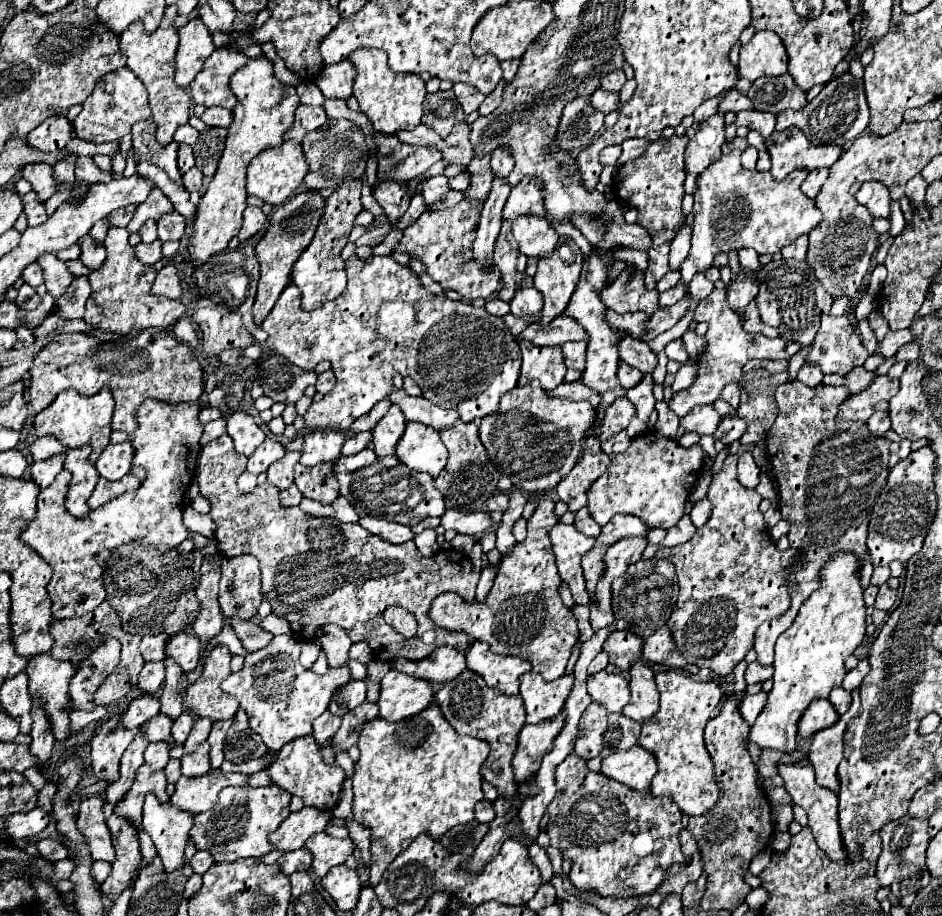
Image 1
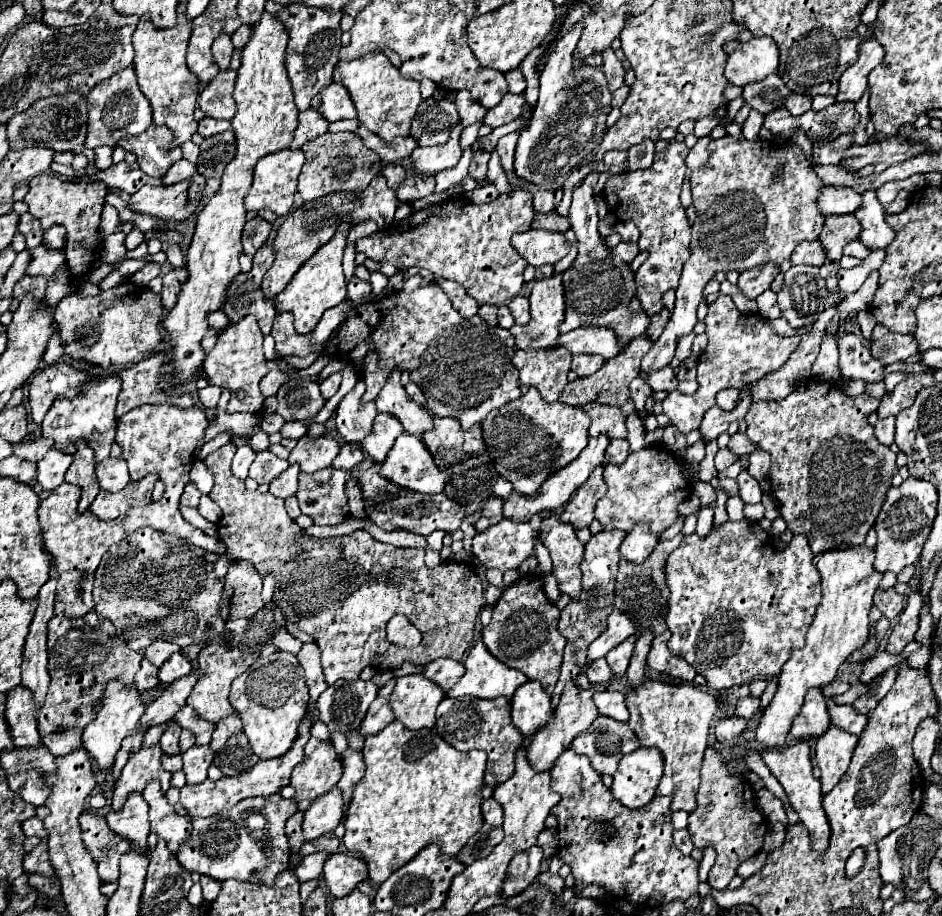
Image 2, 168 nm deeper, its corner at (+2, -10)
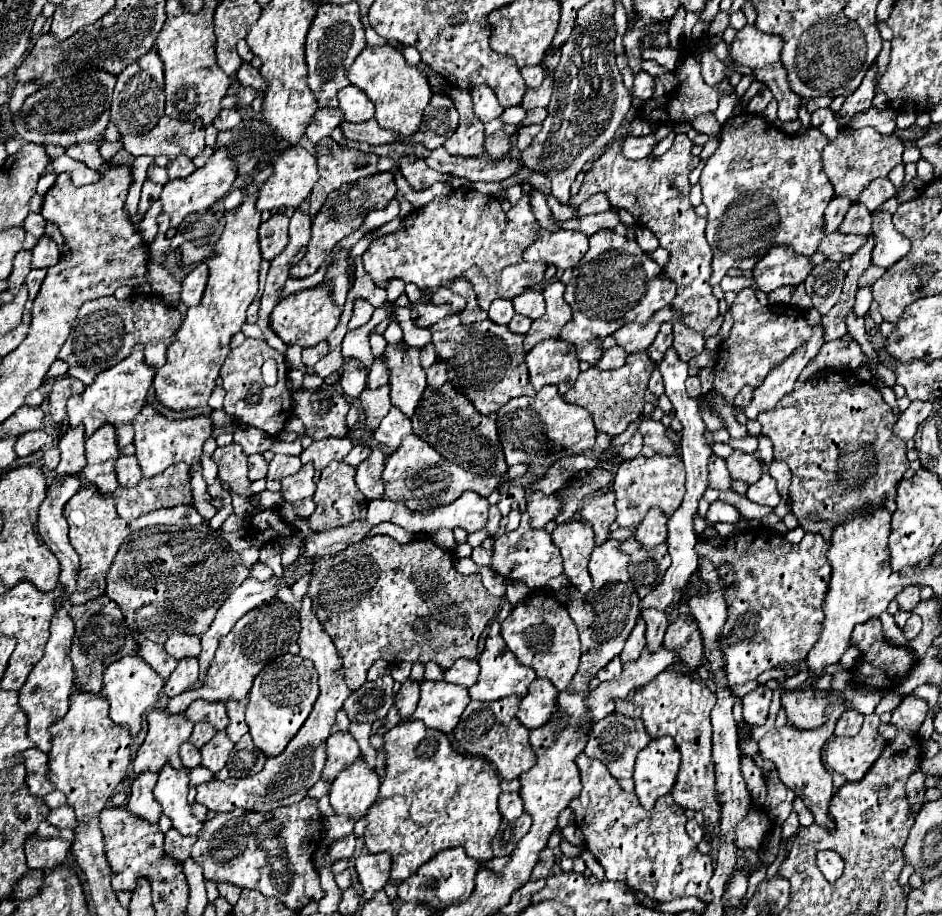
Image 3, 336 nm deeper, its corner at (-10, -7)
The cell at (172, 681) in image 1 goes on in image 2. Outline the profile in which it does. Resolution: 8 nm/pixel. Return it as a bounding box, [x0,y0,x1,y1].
[161,723,181,755]

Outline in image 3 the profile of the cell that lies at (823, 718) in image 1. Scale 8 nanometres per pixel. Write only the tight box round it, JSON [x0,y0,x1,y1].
[781,690,829,730]

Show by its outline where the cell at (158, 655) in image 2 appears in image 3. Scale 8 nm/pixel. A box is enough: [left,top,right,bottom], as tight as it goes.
[165,634,201,660]

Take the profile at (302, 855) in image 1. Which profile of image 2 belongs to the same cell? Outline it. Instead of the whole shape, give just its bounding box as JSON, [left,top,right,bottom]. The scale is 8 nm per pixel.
[295,851,329,881]

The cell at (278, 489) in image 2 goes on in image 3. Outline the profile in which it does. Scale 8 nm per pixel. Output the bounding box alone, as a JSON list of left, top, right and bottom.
[281,464,315,502]

